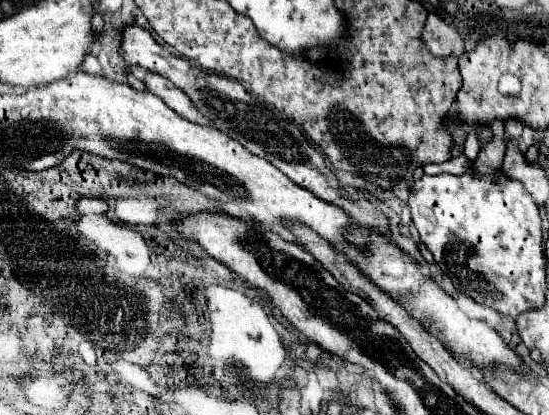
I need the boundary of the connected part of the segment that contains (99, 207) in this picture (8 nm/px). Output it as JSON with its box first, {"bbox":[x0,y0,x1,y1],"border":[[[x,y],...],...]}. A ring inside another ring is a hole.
{"bbox":[77,198,109,214],"border":[[[83,198],[77,208],[81,214],[103,214],[109,210],[109,202],[101,200],[101,198]]]}

